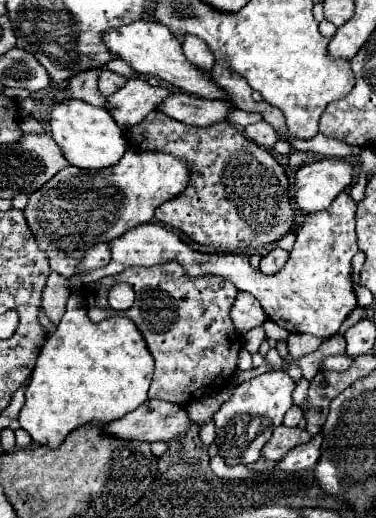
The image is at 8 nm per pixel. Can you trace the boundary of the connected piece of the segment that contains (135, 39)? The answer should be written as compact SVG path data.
M138 20L136 24L128 24L124 28L116 28L116 30L108 32L108 36L104 36L104 42L108 44L108 48L112 48L114 56L120 56L120 58L128 60L138 74L144 74L144 76L148 74L148 76L162 78L168 84L178 86L184 92L206 98L206 100L230 102L230 98L224 94L224 90L220 90L220 86L214 84L212 76L210 78L204 76L206 72L202 72L200 68L196 68L196 64L186 60L180 40L160 22Z

